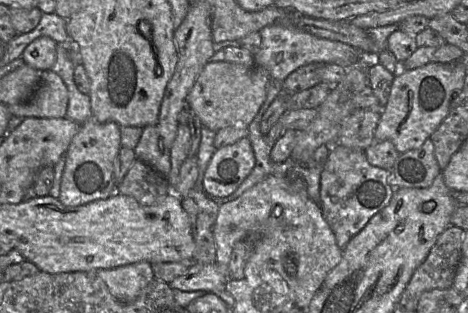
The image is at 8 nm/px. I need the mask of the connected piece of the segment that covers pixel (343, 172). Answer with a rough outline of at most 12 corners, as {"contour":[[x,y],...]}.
{"contour":[[332,147],[319,205],[340,249],[390,203],[390,171]]}

